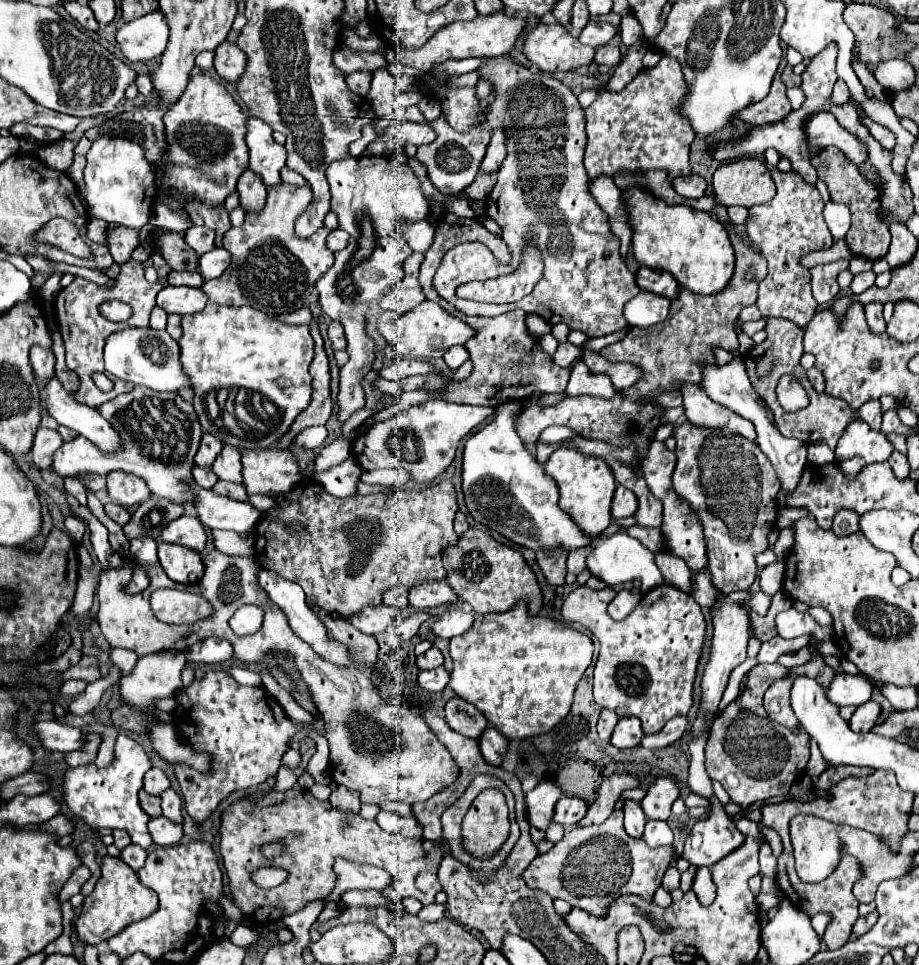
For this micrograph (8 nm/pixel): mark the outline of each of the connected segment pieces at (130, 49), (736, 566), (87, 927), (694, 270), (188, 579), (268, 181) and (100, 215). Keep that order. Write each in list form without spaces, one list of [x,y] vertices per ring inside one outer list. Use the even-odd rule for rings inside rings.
[[[153,11],[119,27],[115,39],[119,51],[129,63],[151,61],[163,55],[169,39],[169,29],[165,25],[163,13]]]
[[[683,423],[675,429],[677,439],[677,467],[673,471],[673,489],[685,499],[691,509],[699,515],[703,525],[703,535],[707,543],[707,569],[711,573],[711,583],[723,595],[739,589],[747,589],[757,575],[755,557],[767,549],[767,535],[775,525],[777,517],[777,493],[779,481],[769,459],[759,451],[757,443],[747,443],[747,439],[723,431],[701,429],[691,423]]]
[[[105,855],[101,861],[101,879],[97,881],[91,895],[85,897],[81,913],[75,921],[75,933],[79,941],[87,945],[97,945],[99,941],[105,941],[113,935],[117,935],[121,929],[125,929],[131,921],[145,919],[151,915],[157,907],[157,895],[149,887],[145,887],[137,873],[123,861],[111,855]]]
[[[623,191],[633,227],[633,253],[643,267],[669,271],[677,283],[699,295],[721,293],[735,271],[735,253],[725,227],[689,205],[665,205],[643,191]]]
[[[159,541],[159,561],[169,579],[179,583],[197,583],[203,577],[201,555],[189,547]]]
[[[249,117],[247,129],[251,171],[255,171],[261,177],[265,187],[281,185],[281,169],[285,167],[285,147],[273,141],[271,127],[267,127],[267,123],[263,123],[261,119]]]
[[[99,137],[93,141],[87,153],[85,187],[79,191],[79,201],[85,207],[87,217],[141,229],[151,217],[153,191],[157,191],[153,183],[153,167],[143,157],[143,149],[137,143],[111,137]]]

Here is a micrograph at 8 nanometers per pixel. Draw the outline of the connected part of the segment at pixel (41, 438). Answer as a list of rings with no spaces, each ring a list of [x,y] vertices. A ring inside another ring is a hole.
[[[39,427],[31,447],[31,461],[35,463],[35,467],[41,471],[51,471],[53,455],[61,445],[63,445],[63,439],[57,435],[57,431]]]

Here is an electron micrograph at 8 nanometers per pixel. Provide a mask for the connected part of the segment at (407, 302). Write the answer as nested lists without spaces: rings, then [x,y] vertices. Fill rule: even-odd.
[[[413,253],[405,263],[403,263],[403,279],[399,281],[399,285],[387,293],[379,305],[383,309],[393,309],[397,313],[407,313],[411,311],[419,301],[425,299],[423,291],[419,291],[419,281],[417,281],[417,275],[419,275],[419,265],[423,261],[423,255],[419,253]]]

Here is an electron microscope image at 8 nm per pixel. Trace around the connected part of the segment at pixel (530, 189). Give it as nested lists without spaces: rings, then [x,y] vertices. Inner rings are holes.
[[[495,57],[487,63],[483,63],[477,73],[479,79],[485,79],[493,87],[493,101],[489,105],[489,117],[501,117],[501,127],[505,129],[505,147],[507,157],[503,159],[499,171],[497,171],[497,183],[493,191],[487,197],[487,215],[495,217],[495,221],[501,227],[501,239],[507,243],[511,255],[517,259],[503,265],[499,263],[493,253],[480,242],[467,242],[453,247],[443,257],[437,273],[435,273],[435,289],[437,293],[447,299],[451,305],[459,307],[459,311],[467,315],[499,315],[507,313],[511,309],[523,309],[525,313],[535,313],[549,323],[565,321],[569,329],[581,329],[589,337],[609,335],[617,329],[627,327],[627,321],[623,319],[623,303],[631,299],[641,289],[635,283],[635,277],[625,267],[625,261],[619,255],[619,239],[609,231],[609,217],[599,207],[599,203],[593,199],[589,191],[589,179],[583,167],[583,151],[585,151],[585,109],[581,107],[579,99],[573,95],[573,91],[563,85],[561,81],[547,77],[543,71],[531,71],[529,67],[523,67],[515,63],[513,57]],[[525,231],[537,231],[539,249],[545,253],[545,275],[535,285],[535,291],[531,291],[521,301],[509,304],[477,303],[477,301],[465,300],[455,295],[455,289],[459,285],[470,281],[485,281],[497,275],[505,275],[519,263],[519,253],[523,247],[523,235]]]

